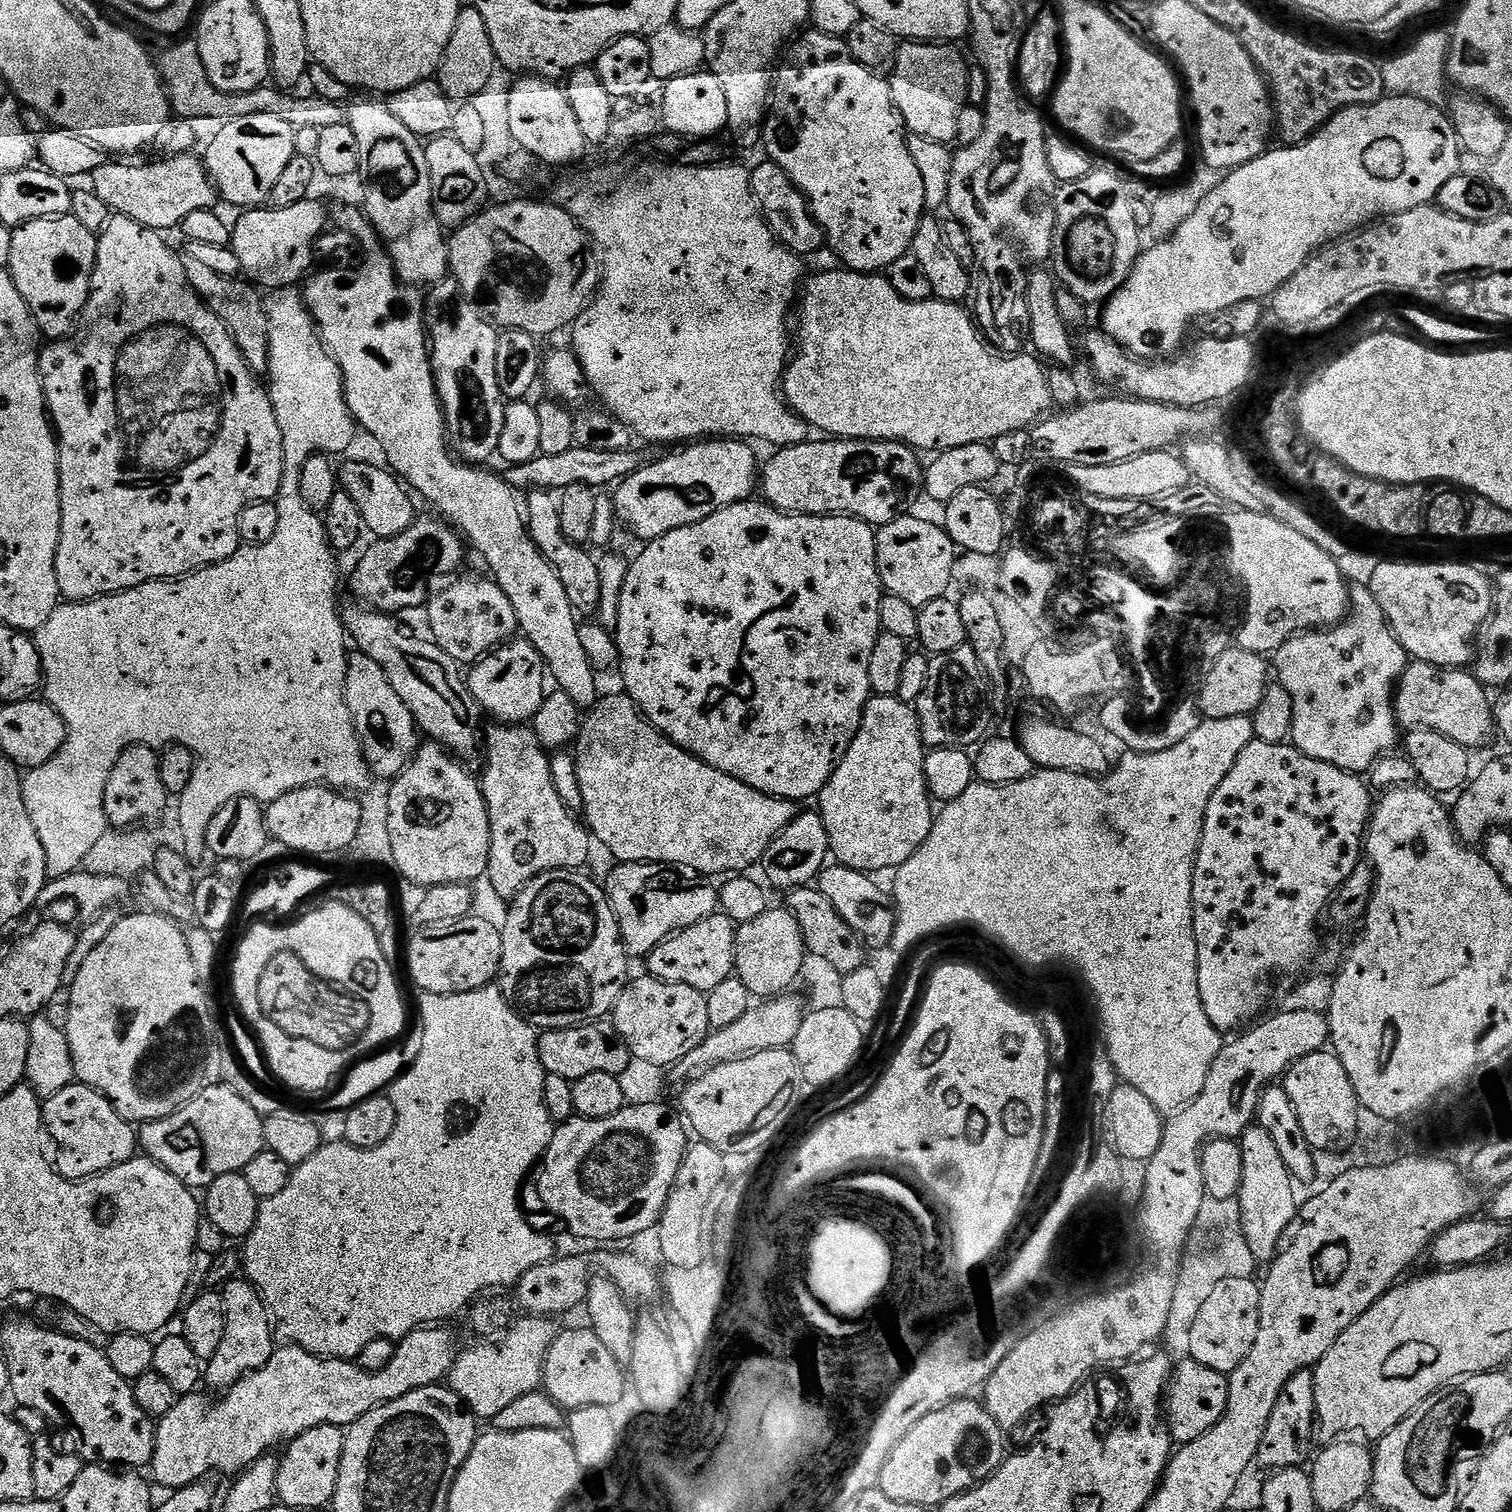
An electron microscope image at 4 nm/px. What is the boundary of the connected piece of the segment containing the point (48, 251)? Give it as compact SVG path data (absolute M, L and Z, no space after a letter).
M69 214L21 224L13 231L12 237L14 243L10 250L7 271L11 272L14 286L18 286L18 294L22 294L30 314L36 319L37 329L45 337L52 336L48 338L67 337L77 327L80 317L84 314L88 296L92 293L97 233L86 230L86 226L82 226L82 222L78 222L76 216Z

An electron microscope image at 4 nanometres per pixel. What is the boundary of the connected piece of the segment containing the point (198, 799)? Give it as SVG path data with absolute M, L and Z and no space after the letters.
M293 286L269 291L266 296L265 312L269 320L269 366L266 373L266 387L268 397L272 399L274 406L274 418L278 418L278 430L282 430L282 482L278 486L278 495L274 501L278 506L278 530L274 538L270 538L270 542L262 542L262 546L245 544L230 558L199 568L197 572L191 572L189 576L182 576L178 580L147 580L142 586L134 586L125 592L116 592L113 596L99 596L96 600L83 602L61 603L54 610L54 614L50 614L46 623L34 633L42 669L43 699L51 704L54 710L58 710L62 722L66 722L66 738L58 754L54 754L50 762L31 769L24 776L22 786L26 814L30 814L30 822L34 822L34 830L38 830L38 838L42 838L49 879L68 876L77 871L89 850L108 832L105 792L106 785L110 782L110 770L114 770L120 755L133 744L144 744L147 748L157 750L180 744L196 755L194 778L178 798L178 815L176 815L176 821L186 841L185 855L192 864L198 863L200 858L199 852L195 850L196 838L203 839L207 835L207 821L214 814L218 814L218 810L222 810L226 802L234 798L243 796L254 798L267 806L282 798L282 794L319 784L345 794L360 794L356 792L362 791L368 783L373 783L373 774L368 768L364 748L360 744L344 697L350 648L346 643L344 623L340 620L342 608L339 603L336 605L336 587L340 584L340 576L336 573L338 556L328 545L328 535L324 529L321 513L310 510L310 505L302 499L302 466L306 458L323 453L327 444L354 443L358 425L352 419L352 411L348 409L344 397L344 376L340 372L338 362L328 351L327 344L321 339L317 326L312 320L312 313L304 303L301 289Z

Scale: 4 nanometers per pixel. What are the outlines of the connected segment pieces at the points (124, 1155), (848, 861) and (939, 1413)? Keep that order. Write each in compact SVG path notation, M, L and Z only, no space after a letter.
M74 1082L47 1097L42 1104L42 1132L56 1147L54 1167L67 1180L87 1180L133 1159L138 1152L138 1132L118 1114L116 1105L85 1084Z
M869 696L858 734L846 750L846 758L834 770L818 797L818 813L829 836L829 853L843 868L869 874L900 868L921 848L932 829L934 804L928 794L924 757L926 745L920 733L915 707L894 696Z
M976 1398L954 1400L951 1404L926 1414L910 1430L908 1434L893 1448L893 1452L886 1458L879 1482L879 1490L886 1494L886 1498L894 1498L894 1502L902 1502L910 1506L918 1506L921 1510L939 1509L950 1498L961 1496L976 1488L983 1480L988 1480L1000 1469L1006 1459L1004 1452L1005 1429L994 1422L983 1403Z

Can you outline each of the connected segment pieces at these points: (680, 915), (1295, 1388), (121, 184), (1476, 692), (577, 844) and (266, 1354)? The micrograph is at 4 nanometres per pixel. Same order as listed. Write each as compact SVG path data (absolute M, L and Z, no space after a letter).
M621 864L608 876L606 891L608 901L616 915L620 927L620 937L624 939L624 950L629 957L647 958L657 946L667 940L673 933L702 922L707 916L715 916L718 912L718 888L709 877L700 875L692 868L681 864Z
M1314 1371L1299 1372L1286 1382L1282 1394L1278 1394L1278 1402L1274 1402L1274 1414L1270 1414L1270 1422L1266 1422L1266 1434L1262 1434L1262 1442L1258 1446L1256 1464L1267 1470L1282 1468L1299 1468L1313 1459L1312 1439L1318 1436L1316 1403L1314 1402Z
M185 154L160 158L157 164L112 164L105 162L94 170L90 177L93 192L106 202L109 213L125 216L147 228L165 230L179 229L190 214L207 208L215 209L218 204L216 185L204 169L199 155Z
M1413 659L1394 688L1397 723L1404 730L1429 728L1446 734L1446 738L1469 750L1484 748L1498 736L1494 704L1488 701L1488 692L1471 671L1439 668Z
M499 722L491 726L493 728L489 732L487 729L482 740L483 751L488 751L488 757L484 760L482 787L490 818L490 858L486 881L488 880L489 886L508 902L531 880L538 878L538 874L559 868L583 869L583 864L588 860L590 833L578 819L577 813L568 808L562 798L558 798L558 790L554 790L554 778L550 774L552 762L549 753L538 742L531 727Z
M247 1278L228 1281L223 1285L222 1295L226 1306L226 1335L222 1337L222 1346L218 1346L218 1354L206 1361L202 1380L212 1388L227 1390L234 1387L243 1376L270 1362L274 1351L274 1321L263 1295Z

